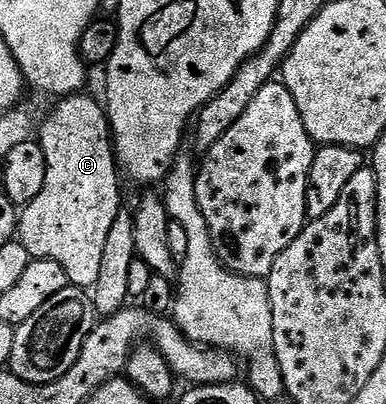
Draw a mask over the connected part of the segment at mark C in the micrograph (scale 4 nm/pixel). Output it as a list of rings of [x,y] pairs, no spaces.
[[[77,93],[61,98],[57,103],[60,104],[49,113],[48,120],[41,127],[39,124],[38,127],[38,142],[42,153],[46,153],[46,185],[42,185],[42,193],[38,193],[38,197],[34,197],[34,201],[30,201],[28,206],[19,212],[18,241],[32,254],[33,259],[58,261],[58,265],[62,265],[62,269],[66,269],[66,277],[71,286],[91,289],[95,287],[98,281],[98,273],[102,269],[102,253],[106,250],[106,237],[110,233],[110,228],[114,226],[114,221],[122,214],[122,207],[120,207],[120,179],[122,180],[122,175],[116,162],[112,128],[108,125],[108,113],[102,106],[101,100],[99,103],[98,100],[91,99],[88,93]]]

